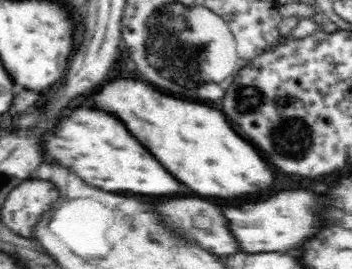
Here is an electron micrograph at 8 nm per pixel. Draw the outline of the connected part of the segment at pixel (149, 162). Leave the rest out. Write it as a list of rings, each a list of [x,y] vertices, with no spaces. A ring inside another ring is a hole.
[[[75,109],[59,127],[45,137],[45,153],[51,161],[65,165],[75,171],[85,183],[95,185],[103,191],[127,191],[139,195],[179,195],[185,193],[141,143],[115,119],[95,109]]]

